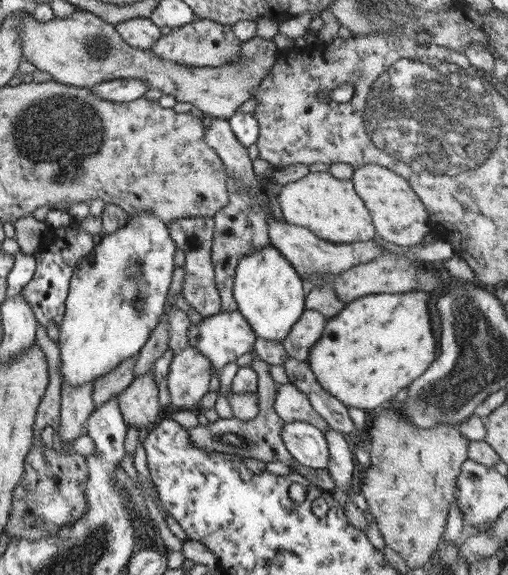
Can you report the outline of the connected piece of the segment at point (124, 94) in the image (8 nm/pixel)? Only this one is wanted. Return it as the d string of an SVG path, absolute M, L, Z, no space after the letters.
M114 79L94 84L88 90L112 103L128 103L142 97L148 87L142 79Z

